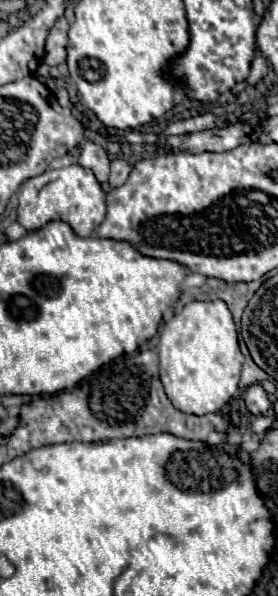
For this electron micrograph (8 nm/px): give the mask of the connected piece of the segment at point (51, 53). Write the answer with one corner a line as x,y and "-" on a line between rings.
62,17
54,27
50,29
50,35
46,39
46,55
44,63
46,65
60,65
66,61
66,43
68,43
68,21

